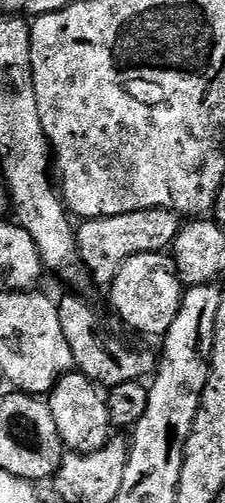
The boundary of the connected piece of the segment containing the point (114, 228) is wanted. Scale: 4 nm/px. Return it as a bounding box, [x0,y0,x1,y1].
[75,210,181,287]

